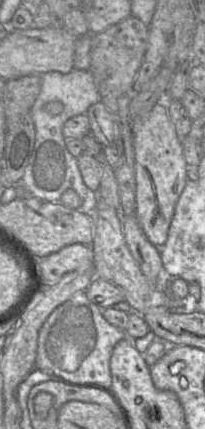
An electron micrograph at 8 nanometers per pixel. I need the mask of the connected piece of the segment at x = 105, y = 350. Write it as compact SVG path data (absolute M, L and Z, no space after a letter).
M85 291L77 292L69 300L59 305L42 325L38 335L35 368L60 378L74 385L101 385L109 388L112 385L110 360L115 345L126 338L125 331L111 325L103 317L102 309L92 303Z

